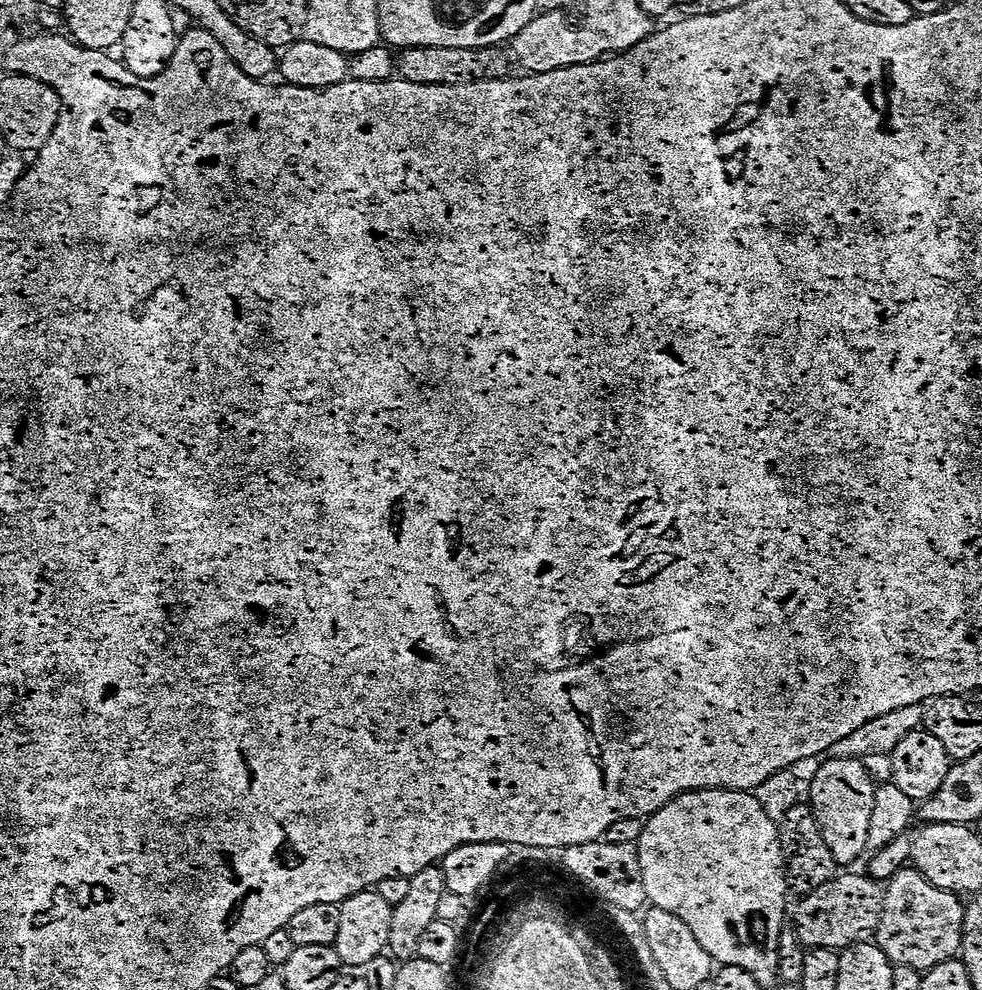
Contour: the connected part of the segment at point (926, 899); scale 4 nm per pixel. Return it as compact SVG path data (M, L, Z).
M905 866L886 884L884 893L884 913L880 916L880 928L874 937L886 958L892 960L895 966L910 966L916 972L925 974L932 968L942 966L948 960L957 959L961 949L956 946L956 940L964 940L965 901L957 893L947 892L931 884L915 867Z

